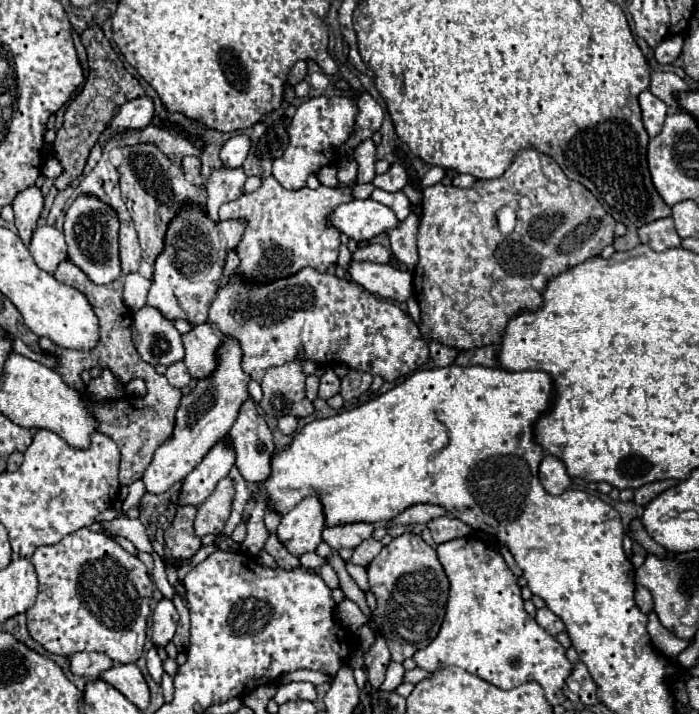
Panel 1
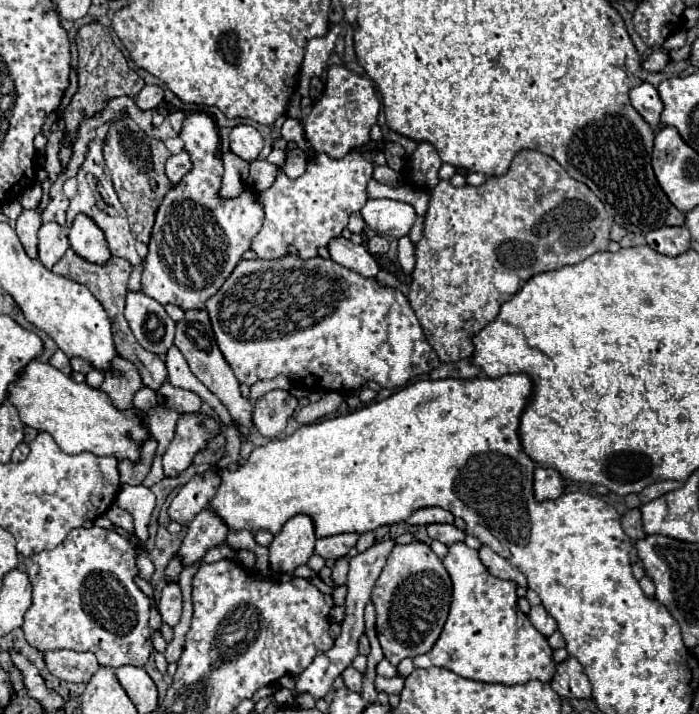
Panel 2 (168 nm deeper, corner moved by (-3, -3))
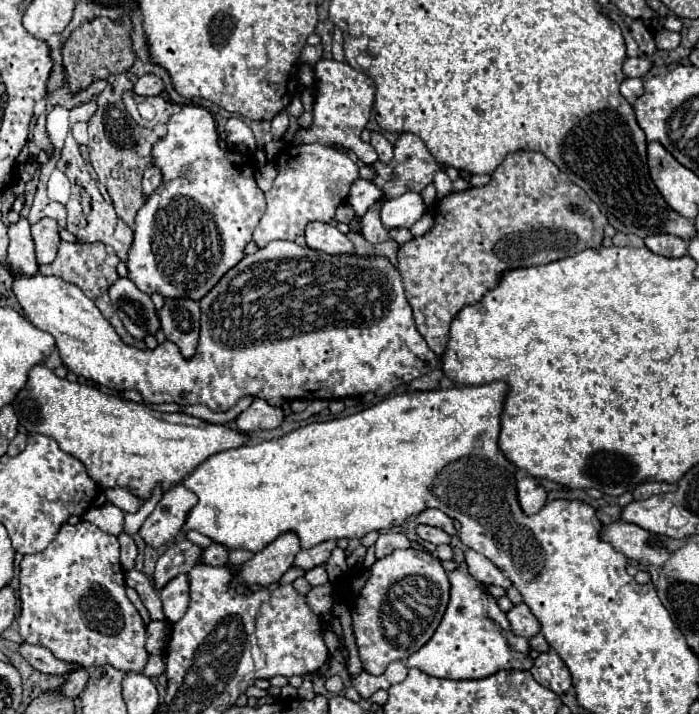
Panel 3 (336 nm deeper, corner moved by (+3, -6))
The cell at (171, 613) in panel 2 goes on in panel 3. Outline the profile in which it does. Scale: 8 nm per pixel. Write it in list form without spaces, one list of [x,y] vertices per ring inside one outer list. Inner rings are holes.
[[[179,574],[167,586],[163,586],[163,590],[159,590],[159,598],[163,602],[165,618],[171,624],[175,624],[185,614],[187,604],[189,604],[189,582],[187,582],[187,574]]]

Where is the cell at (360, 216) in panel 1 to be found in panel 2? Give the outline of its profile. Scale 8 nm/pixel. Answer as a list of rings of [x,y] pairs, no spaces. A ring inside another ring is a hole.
[[[371,199],[361,209],[365,223],[379,235],[403,237],[411,231],[417,217],[413,205],[391,199]]]

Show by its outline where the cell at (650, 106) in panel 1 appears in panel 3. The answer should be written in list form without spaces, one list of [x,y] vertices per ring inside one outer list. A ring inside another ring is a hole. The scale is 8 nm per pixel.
[[[627,78],[623,84],[621,84],[621,94],[625,96],[625,100],[633,106],[635,100],[639,96],[643,96],[643,80],[641,78]]]

